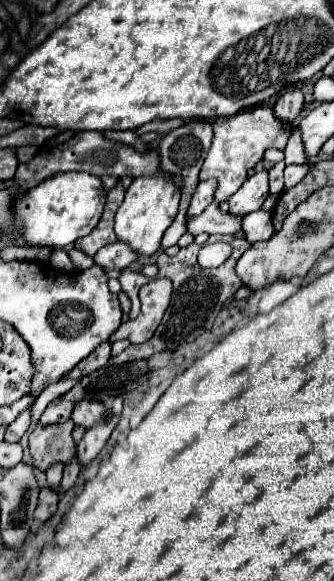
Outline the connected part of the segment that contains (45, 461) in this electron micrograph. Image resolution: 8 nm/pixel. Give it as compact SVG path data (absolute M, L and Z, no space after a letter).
M60 423L60 425L38 425L30 433L30 455L32 467L38 471L46 471L54 463L72 463L76 457L76 443L72 439L74 423Z

